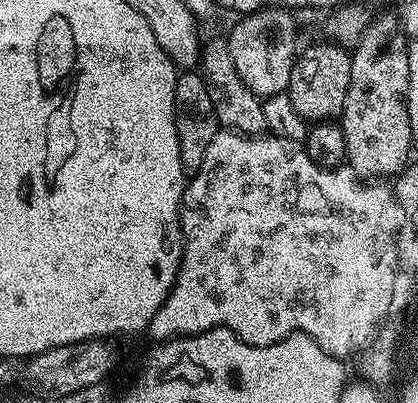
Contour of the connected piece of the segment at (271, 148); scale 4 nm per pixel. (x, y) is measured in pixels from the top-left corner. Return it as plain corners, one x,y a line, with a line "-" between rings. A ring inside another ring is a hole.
221,128
215,135
214,139
210,139
210,147
206,147
206,159
202,159
202,167
198,167
190,177
190,180
184,187
184,200
180,203
180,235
184,242
184,256
180,259
180,269
176,273
176,281
172,285
170,295
162,303
160,310
154,315
154,319
149,323
146,333
147,336
153,337
153,342
163,343
173,340
177,337
190,337
197,333
204,333
207,329
228,329
235,337
245,341
248,345
273,345
276,341
281,341
284,337
290,336
292,333
304,333
310,339
314,339
318,343
318,347
322,347
322,351
326,351
332,357
348,359
351,353
359,350
364,351
369,348
365,342
375,325
377,318
384,311
384,306
388,304
388,296
392,288
392,229
395,224
394,210
392,200
396,198
395,192
391,188
388,189
387,184
381,183
379,180
372,179
365,183
361,178
356,176
356,172
347,167
339,169
323,169
318,167
318,163
314,163
310,159
310,155
305,151
303,145
295,145
281,137
273,137
271,135
249,135
246,133
238,133
231,128

